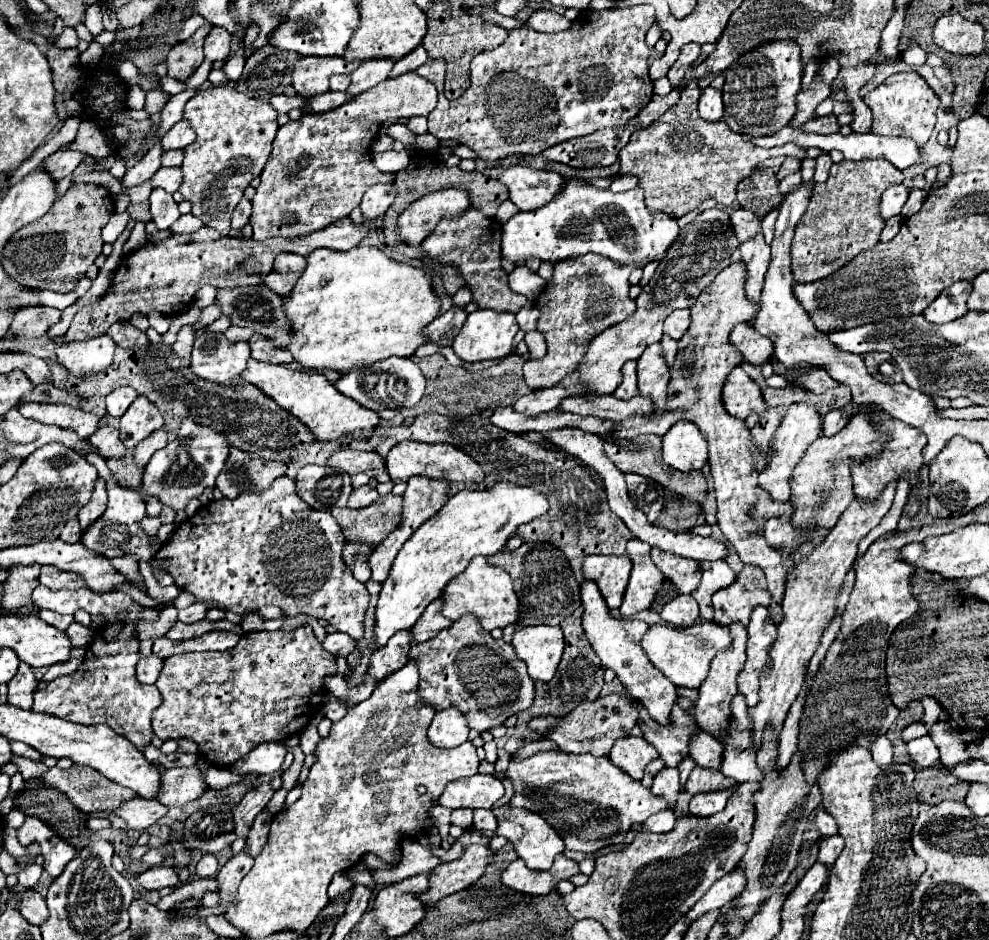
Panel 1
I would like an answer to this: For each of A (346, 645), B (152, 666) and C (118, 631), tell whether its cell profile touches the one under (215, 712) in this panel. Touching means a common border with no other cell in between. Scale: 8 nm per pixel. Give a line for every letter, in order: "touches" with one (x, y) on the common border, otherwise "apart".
A: touches (326, 651)
B: touches (160, 671)
C: touches (156, 707)

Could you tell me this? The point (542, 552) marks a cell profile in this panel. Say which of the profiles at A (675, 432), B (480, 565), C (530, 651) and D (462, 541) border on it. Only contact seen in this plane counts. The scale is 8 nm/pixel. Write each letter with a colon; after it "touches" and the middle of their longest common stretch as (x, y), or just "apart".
A: apart
B: touches (511, 581)
C: touches (538, 624)
D: touches (494, 553)

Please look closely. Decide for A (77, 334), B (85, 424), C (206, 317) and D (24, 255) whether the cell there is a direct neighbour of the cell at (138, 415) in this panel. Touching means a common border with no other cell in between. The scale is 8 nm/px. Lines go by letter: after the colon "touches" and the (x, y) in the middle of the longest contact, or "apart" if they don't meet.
A: apart
B: apart
C: apart
D: apart

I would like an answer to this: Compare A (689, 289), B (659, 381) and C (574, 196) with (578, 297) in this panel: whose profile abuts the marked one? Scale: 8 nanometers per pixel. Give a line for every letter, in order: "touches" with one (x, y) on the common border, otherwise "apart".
A: touches (586, 349)
B: apart
C: touches (599, 255)

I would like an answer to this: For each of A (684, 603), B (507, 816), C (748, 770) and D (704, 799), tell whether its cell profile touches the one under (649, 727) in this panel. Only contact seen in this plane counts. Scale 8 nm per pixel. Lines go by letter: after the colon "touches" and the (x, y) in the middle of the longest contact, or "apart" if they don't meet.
A: apart
B: apart
C: apart
D: apart

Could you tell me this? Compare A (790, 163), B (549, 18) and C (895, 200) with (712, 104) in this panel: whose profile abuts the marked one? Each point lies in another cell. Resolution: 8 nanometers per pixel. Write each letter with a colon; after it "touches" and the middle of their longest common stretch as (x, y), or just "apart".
A: apart
B: apart
C: apart

